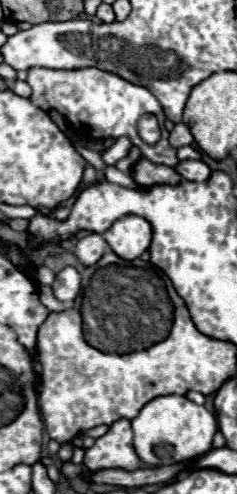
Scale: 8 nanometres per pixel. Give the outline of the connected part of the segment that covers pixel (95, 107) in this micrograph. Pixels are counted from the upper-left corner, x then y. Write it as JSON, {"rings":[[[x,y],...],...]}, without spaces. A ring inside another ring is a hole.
{"rings":[[[33,67],[27,71],[27,83],[31,85],[31,97],[29,101],[37,105],[43,111],[57,111],[61,113],[73,129],[81,129],[81,133],[89,139],[119,139],[129,137],[133,147],[139,147],[141,157],[157,163],[157,165],[169,165],[175,167],[177,161],[177,149],[169,145],[169,131],[165,129],[165,115],[159,105],[159,101],[153,97],[153,93],[141,85],[133,85],[125,81],[123,77],[117,77],[115,73],[101,71],[97,67],[85,67],[85,69],[43,69]],[[143,113],[153,113],[159,119],[161,125],[161,141],[155,145],[147,145],[137,135],[137,119]]]}

